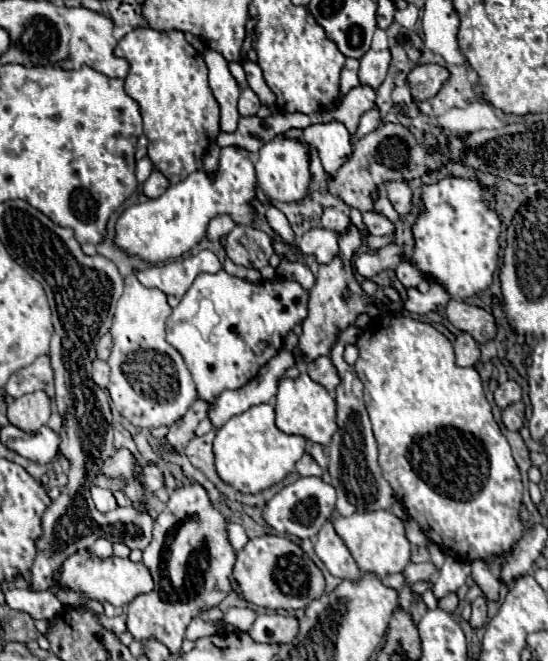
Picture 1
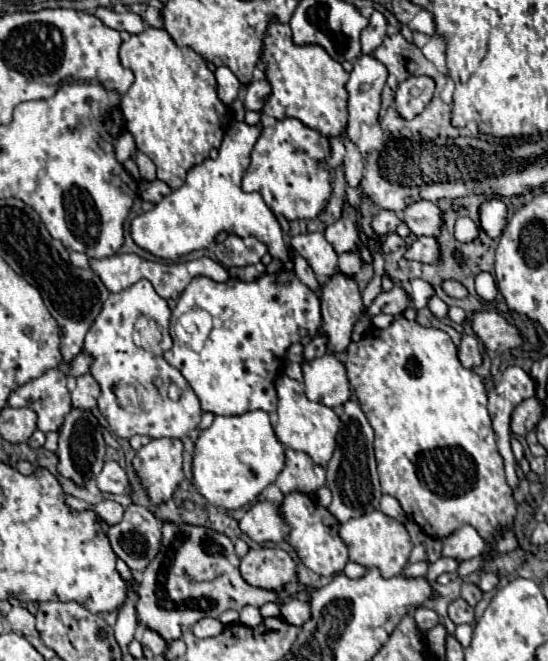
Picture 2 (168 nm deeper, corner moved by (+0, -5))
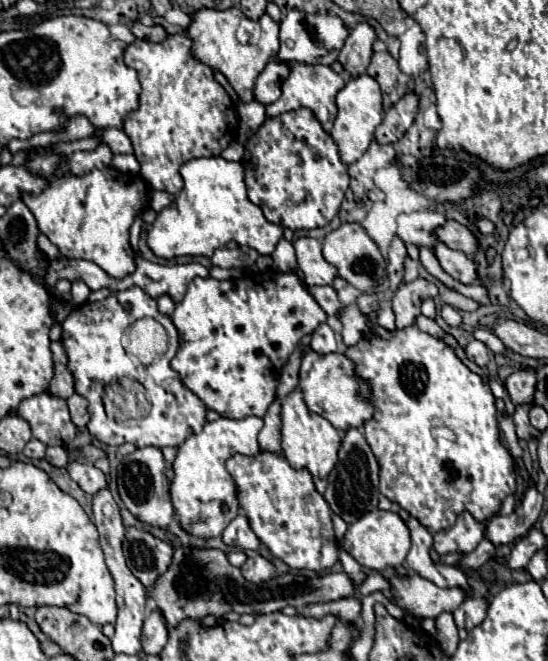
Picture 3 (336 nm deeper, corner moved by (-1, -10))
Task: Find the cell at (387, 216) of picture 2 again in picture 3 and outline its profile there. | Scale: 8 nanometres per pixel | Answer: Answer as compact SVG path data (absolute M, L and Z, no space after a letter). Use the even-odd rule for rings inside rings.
M415 211L415 213L401 213L397 217L397 235L405 241L405 243L413 243L413 245L425 245L425 247L435 247L435 243L439 243L439 239L435 239L435 235L431 235L431 231L439 225L445 223L445 215L437 213L437 211Z

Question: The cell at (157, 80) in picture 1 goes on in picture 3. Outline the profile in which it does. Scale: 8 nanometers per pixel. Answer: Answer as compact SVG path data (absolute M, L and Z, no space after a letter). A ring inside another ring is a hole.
M167 35L159 43L135 39L125 49L125 65L137 71L141 83L141 95L139 95L139 107L127 113L123 121L123 131L129 135L133 143L135 157L141 165L141 175L151 185L151 189L177 195L183 189L183 179L179 175L183 163L195 157L215 157L229 143L237 139L237 133L233 133L231 129L235 127L235 117L231 117L233 101L225 93L225 89L213 79L213 69L193 59L191 39L187 35Z

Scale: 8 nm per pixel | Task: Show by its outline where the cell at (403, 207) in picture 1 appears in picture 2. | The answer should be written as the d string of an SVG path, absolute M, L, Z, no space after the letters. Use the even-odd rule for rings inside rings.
M414 202L402 212L402 220L416 236L440 236L442 212L434 202Z

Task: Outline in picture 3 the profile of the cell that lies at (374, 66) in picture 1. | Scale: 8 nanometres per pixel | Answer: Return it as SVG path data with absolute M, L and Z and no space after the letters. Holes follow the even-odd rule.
M369 73L349 77L345 87L337 93L337 107L339 107L339 115L337 115L335 125L331 129L331 137L339 147L341 161L349 165L349 163L357 161L367 151L369 143L373 141L373 133L383 119L381 89L379 89L379 83L375 81L375 77L371 77Z

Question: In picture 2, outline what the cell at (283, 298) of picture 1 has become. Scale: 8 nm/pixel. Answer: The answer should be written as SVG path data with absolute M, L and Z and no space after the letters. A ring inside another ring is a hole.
M280 270L276 276L266 272L250 282L192 278L172 310L172 324L190 310L204 310L212 316L212 330L204 346L196 352L172 334L174 346L164 352L164 358L188 380L202 410L222 416L238 416L246 410L274 412L274 382L284 366L286 350L304 336L316 336L322 326L318 294L304 286L292 270Z

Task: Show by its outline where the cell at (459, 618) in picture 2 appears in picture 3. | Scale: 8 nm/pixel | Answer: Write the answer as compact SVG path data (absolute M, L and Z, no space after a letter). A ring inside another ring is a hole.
M471 597L471 599L465 599L459 609L453 611L453 617L455 617L455 623L459 629L471 629L471 627L477 627L483 619L485 619L485 613L487 613L487 603L485 599L481 597Z

